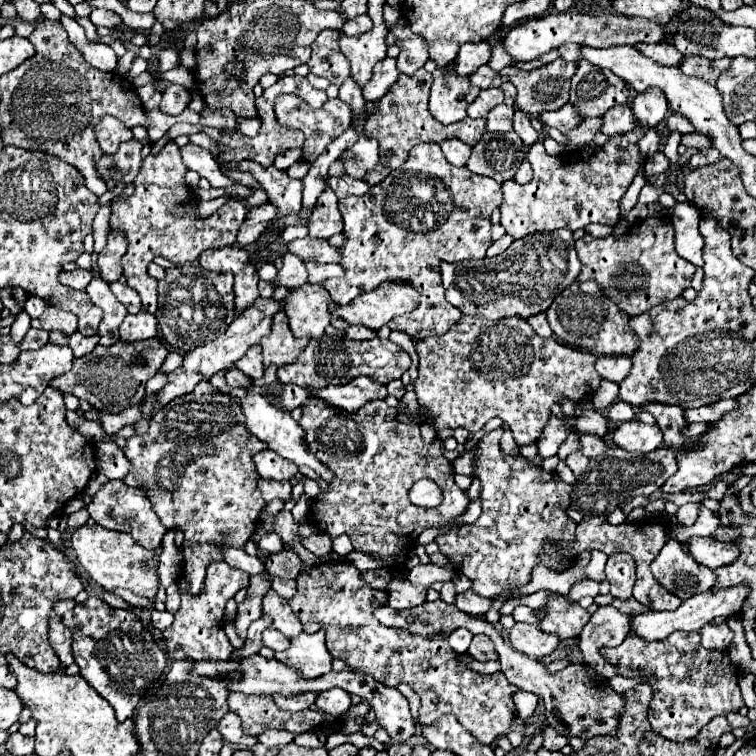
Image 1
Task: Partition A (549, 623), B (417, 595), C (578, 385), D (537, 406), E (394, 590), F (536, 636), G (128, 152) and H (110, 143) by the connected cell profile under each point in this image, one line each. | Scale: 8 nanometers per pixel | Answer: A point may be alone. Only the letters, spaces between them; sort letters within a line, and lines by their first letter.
A
B E
C D
F
G
H

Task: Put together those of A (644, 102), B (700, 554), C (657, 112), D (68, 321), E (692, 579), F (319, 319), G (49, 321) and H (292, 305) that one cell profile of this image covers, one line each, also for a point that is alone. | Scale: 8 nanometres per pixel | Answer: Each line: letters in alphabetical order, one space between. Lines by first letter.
A C
B
D G
E
F H

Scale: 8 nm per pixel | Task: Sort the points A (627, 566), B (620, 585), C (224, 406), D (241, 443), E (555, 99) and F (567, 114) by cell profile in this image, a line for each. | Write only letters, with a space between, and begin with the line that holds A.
A B
C D
E
F

